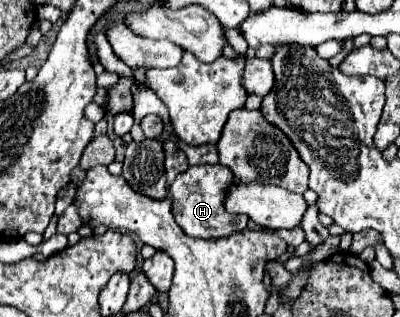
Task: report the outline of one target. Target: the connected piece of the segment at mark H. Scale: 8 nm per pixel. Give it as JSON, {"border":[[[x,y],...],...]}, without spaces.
{"border":[[[221,164],[189,166],[169,186],[169,196],[173,200],[173,214],[177,224],[189,236],[201,236],[201,238],[221,238],[245,230],[249,218],[225,210],[225,196],[229,188],[233,188],[233,184],[235,184],[233,172],[229,172],[229,168]]]}

